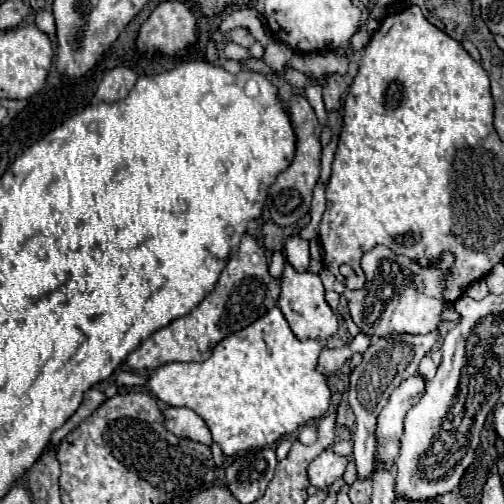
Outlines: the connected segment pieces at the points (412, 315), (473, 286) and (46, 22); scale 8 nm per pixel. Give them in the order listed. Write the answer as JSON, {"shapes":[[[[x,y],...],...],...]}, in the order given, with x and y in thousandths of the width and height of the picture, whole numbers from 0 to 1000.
{"shapes":[[[[746,486],[718,510],[718,534],[726,542],[726,565],[710,577],[690,577],[675,565],[671,581],[683,581],[690,593],[694,625],[710,645],[714,661],[730,669],[770,669],[778,661],[813,661],[841,665],[861,657],[877,633],[873,621],[885,609],[897,609],[877,589],[881,538],[893,534],[897,506],[881,502],[869,526],[849,534],[813,518],[810,510],[786,510],[770,490]]],[[[948,554],[948,558],[933,562],[929,573],[925,573],[925,585],[937,589],[937,593],[960,593],[960,585],[968,585],[968,569],[964,569],[960,554]]],[[[75,22],[71,26],[71,50],[87,62],[87,65],[95,65],[95,69],[107,69],[111,65],[111,54],[107,54],[107,30],[99,26],[99,22]]]]}

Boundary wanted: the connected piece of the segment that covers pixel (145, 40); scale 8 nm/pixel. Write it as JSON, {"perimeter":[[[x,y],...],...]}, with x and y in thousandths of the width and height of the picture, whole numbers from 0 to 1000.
{"perimeter":[[[361,2],[317,6],[278,54],[274,97],[361,109],[389,81],[389,34]]]}

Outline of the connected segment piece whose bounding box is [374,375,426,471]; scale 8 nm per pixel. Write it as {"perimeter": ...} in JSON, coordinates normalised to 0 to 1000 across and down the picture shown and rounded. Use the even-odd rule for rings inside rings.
{"perimeter":[[[817,744],[798,756],[774,784],[770,804],[750,823],[746,843],[746,903],[742,931],[750,919],[762,919],[770,935],[778,935],[782,915],[794,899],[794,867],[802,855],[802,827],[817,804],[829,800],[845,768],[845,756],[833,744]]]}

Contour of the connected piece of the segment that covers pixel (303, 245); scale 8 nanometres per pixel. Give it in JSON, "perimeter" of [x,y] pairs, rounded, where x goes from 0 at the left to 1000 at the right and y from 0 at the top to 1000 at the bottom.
{"perimeter":[[[591,466],[575,470],[563,486],[563,502],[567,502],[567,514],[575,518],[575,526],[591,538],[591,542],[603,542],[611,538],[615,530],[615,498],[611,498],[611,478],[595,474]]]}

